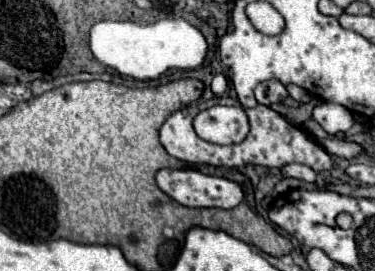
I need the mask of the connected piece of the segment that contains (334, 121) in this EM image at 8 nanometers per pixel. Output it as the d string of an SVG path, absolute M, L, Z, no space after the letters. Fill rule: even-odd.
M323 102L315 108L312 118L315 118L325 132L329 134L337 134L337 132L347 132L355 120L353 120L353 114L343 108L341 104L333 104L333 102Z

